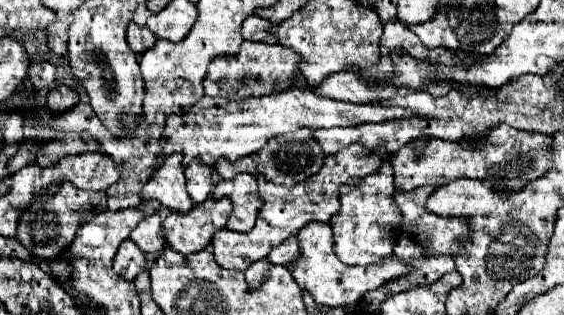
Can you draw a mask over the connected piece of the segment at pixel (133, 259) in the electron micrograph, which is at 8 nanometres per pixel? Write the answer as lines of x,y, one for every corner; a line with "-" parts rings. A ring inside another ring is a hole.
124,241
120,245
116,257
114,257
112,267
114,267
114,271
118,275
122,275
124,279
132,281
140,271
146,269
146,257
132,241

